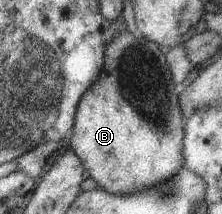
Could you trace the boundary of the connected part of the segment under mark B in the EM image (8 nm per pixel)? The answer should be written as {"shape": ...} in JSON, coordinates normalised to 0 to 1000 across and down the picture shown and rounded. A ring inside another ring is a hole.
{"shape":[[[568,136],[536,145],[509,192],[468,210],[464,322],[437,379],[365,444],[347,481],[306,659],[315,696],[455,883],[509,911],[626,902],[662,874],[770,846],[770,827],[806,808],[806,790],[829,776],[815,696],[833,565],[797,472],[806,425],[811,407],[770,369],[734,234],[698,196],[635,182],[631,159],[599,164]]]}

